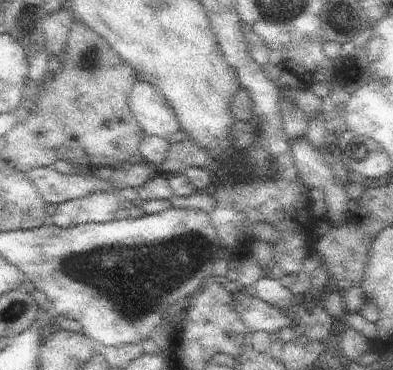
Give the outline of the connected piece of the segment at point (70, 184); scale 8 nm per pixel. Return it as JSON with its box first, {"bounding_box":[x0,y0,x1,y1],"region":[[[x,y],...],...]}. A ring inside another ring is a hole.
{"bounding_box":[27,167,111,205],"region":[[[38,167],[27,171],[27,177],[35,184],[46,203],[59,205],[95,192],[105,192],[111,186],[110,180],[95,175],[62,174],[54,167]]]}

